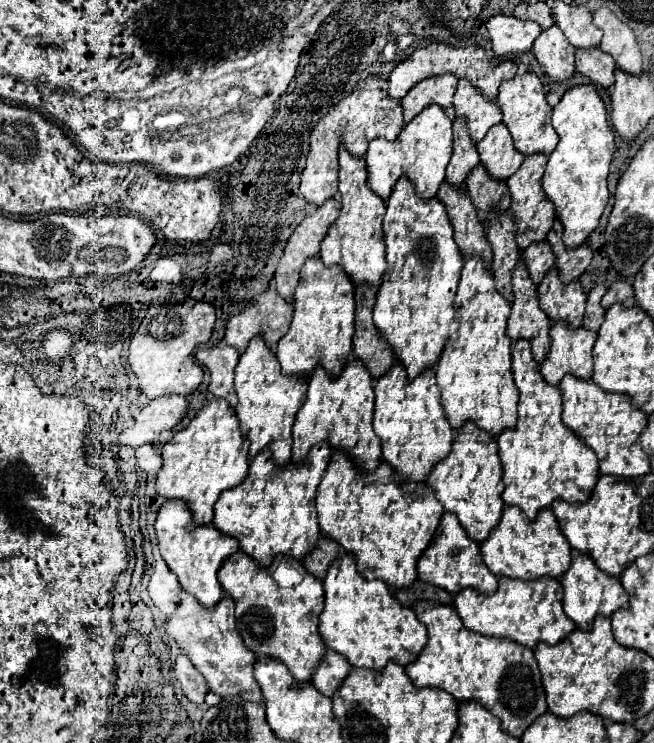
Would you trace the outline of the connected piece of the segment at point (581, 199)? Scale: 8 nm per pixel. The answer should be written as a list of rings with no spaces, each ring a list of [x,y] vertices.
[[[580,84],[566,90],[560,102],[554,106],[552,124],[560,136],[560,142],[550,154],[542,178],[542,188],[554,202],[556,216],[564,224],[564,244],[568,248],[574,248],[582,244],[598,226],[598,220],[608,204],[610,192],[606,178],[616,152],[616,142],[606,118],[606,106],[594,84]]]

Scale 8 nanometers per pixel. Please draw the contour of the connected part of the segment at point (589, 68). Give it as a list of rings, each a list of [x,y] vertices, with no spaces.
[[[576,48],[576,72],[588,76],[596,86],[608,88],[614,84],[616,62],[600,48]]]

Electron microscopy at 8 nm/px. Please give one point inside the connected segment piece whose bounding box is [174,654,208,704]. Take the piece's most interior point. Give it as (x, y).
(194, 686)

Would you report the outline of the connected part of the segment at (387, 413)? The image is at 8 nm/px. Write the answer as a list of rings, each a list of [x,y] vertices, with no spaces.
[[[396,360],[392,368],[376,380],[374,390],[374,432],[382,438],[382,458],[388,460],[404,480],[426,480],[432,466],[450,452],[454,440],[454,428],[440,404],[434,370],[426,368],[420,376],[410,380],[402,362]]]

